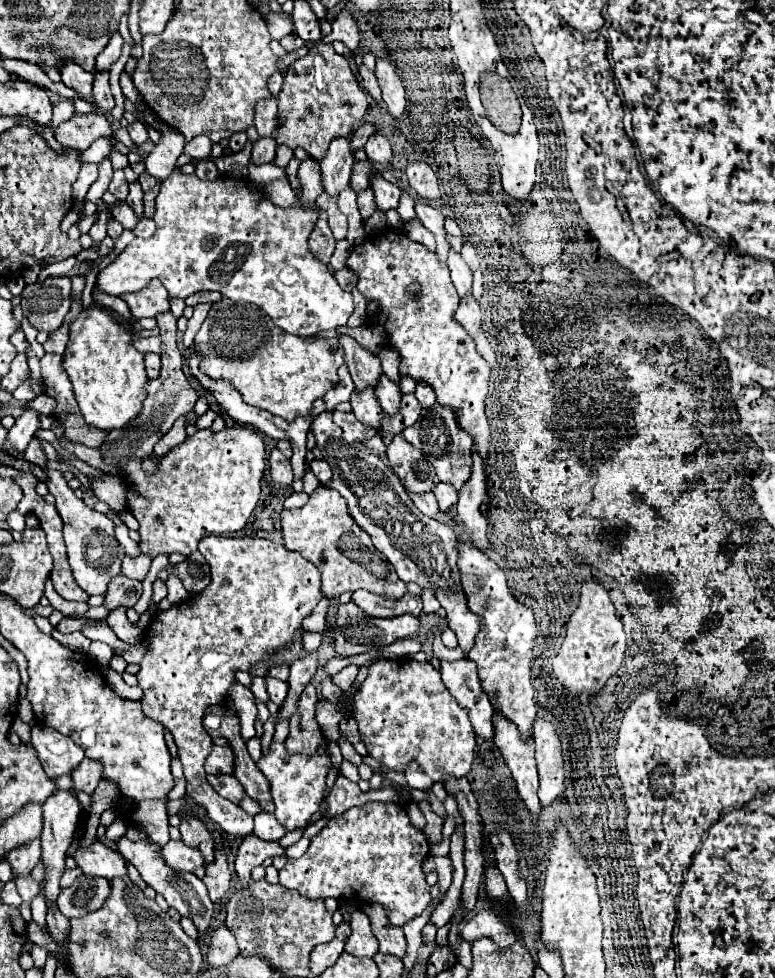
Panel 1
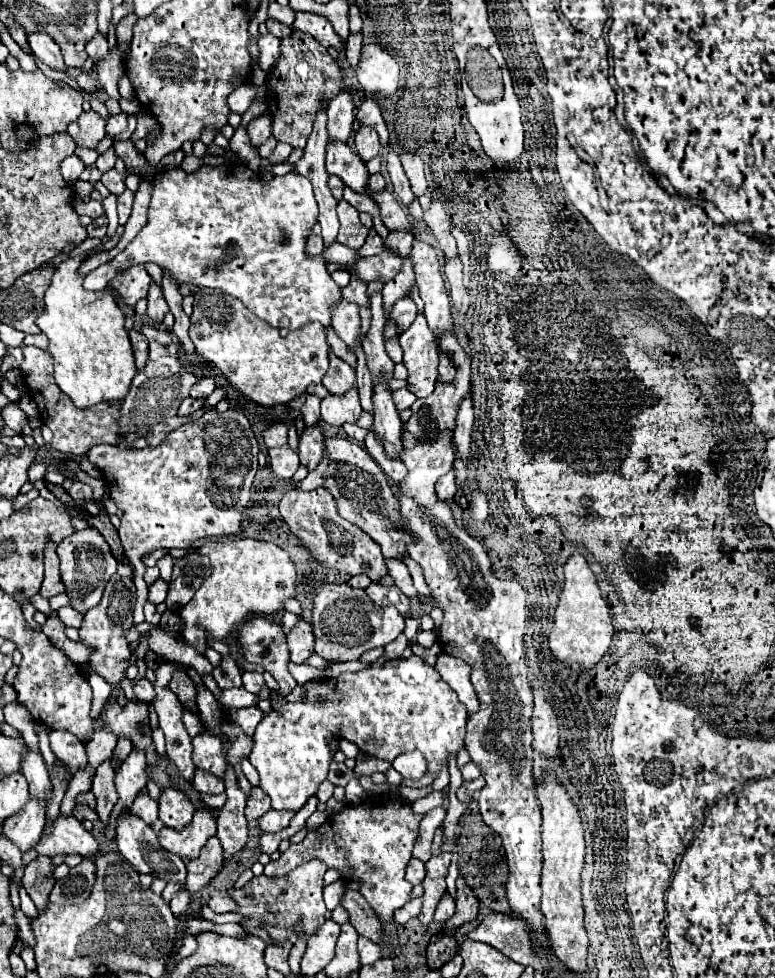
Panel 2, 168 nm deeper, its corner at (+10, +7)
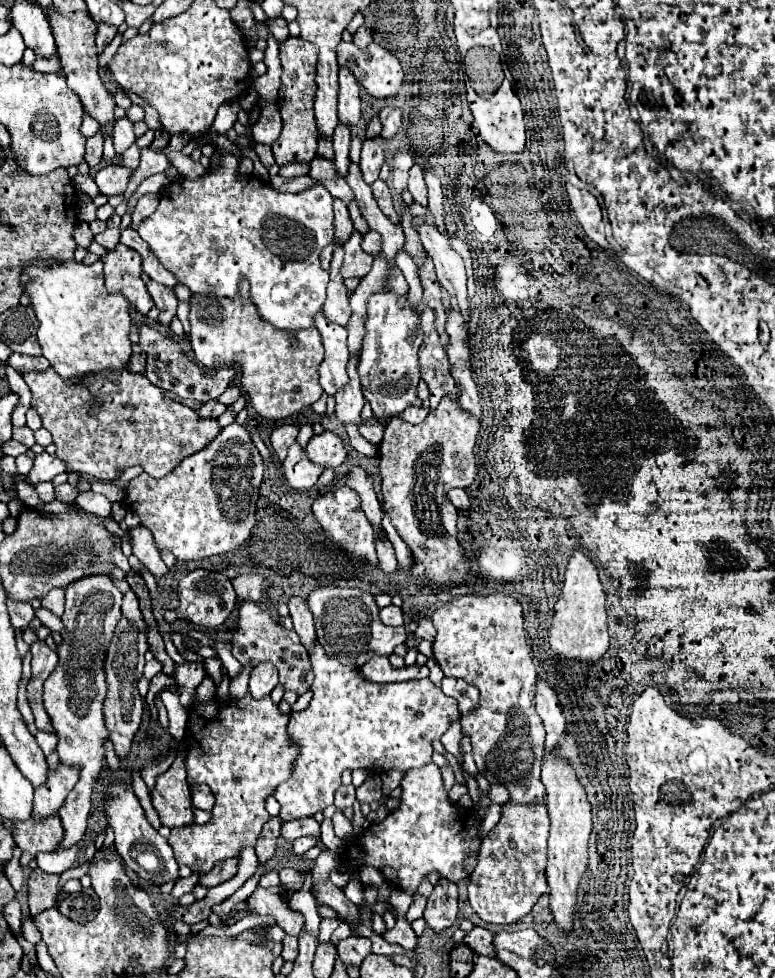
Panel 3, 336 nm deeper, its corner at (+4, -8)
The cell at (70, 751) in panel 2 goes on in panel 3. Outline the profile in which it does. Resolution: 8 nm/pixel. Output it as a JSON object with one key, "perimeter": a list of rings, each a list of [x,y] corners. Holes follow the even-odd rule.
{"perimeter":[[[91,574],[91,576],[75,580],[75,584],[69,584],[65,588],[65,612],[61,616],[61,620],[65,622],[65,630],[61,634],[63,642],[57,646],[57,654],[59,654],[61,664],[45,680],[45,694],[43,694],[45,708],[49,710],[51,716],[55,716],[55,730],[57,730],[57,738],[59,738],[57,754],[59,754],[61,764],[81,768],[79,782],[69,792],[61,810],[59,810],[59,818],[63,822],[65,832],[67,832],[67,836],[63,838],[63,848],[69,848],[75,842],[79,842],[83,838],[85,830],[87,830],[87,818],[91,814],[91,792],[93,792],[93,784],[97,782],[97,776],[101,772],[101,760],[105,756],[103,740],[109,734],[107,734],[107,728],[103,724],[103,710],[101,710],[103,708],[103,696],[105,696],[105,690],[107,690],[105,676],[103,676],[103,654],[105,654],[107,644],[113,636],[115,624],[121,616],[121,600],[123,600],[123,594],[113,584],[111,574]]]}

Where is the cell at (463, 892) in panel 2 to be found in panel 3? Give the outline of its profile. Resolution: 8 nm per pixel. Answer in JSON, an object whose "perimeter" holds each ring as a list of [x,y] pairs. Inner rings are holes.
{"perimeter":[[[473,926],[471,932],[465,934],[465,944],[475,952],[475,954],[483,954],[483,956],[495,956],[493,954],[493,934],[481,926]]]}

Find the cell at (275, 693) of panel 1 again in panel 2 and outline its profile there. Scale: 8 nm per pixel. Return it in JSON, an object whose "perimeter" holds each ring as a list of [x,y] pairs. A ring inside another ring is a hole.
{"perimeter":[[[245,671],[243,673],[243,689],[247,689],[249,693],[259,695],[259,691],[263,687],[265,687],[265,681],[263,681],[261,673],[257,673],[257,671]]]}

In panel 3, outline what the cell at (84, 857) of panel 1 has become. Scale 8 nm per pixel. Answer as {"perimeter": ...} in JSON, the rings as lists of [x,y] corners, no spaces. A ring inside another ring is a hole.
{"perimeter":[[[51,816],[51,820],[43,820],[43,824],[31,824],[31,818],[15,824],[15,844],[29,854],[39,852],[55,852],[65,836],[63,824],[59,816]]]}

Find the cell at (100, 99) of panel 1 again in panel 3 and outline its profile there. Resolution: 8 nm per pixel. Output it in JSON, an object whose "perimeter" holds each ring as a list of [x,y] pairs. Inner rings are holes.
{"perimeter":[[[99,24],[99,32],[97,32],[97,50],[103,52],[107,48],[107,44],[115,38],[117,28],[111,24]]]}

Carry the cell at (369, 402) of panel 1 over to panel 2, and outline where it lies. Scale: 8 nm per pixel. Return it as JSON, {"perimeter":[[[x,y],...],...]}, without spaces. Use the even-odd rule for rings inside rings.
{"perimeter":[[[333,351],[329,353],[329,369],[321,381],[329,393],[333,395],[343,395],[347,389],[353,387],[355,383],[355,371],[351,365],[341,361]]]}

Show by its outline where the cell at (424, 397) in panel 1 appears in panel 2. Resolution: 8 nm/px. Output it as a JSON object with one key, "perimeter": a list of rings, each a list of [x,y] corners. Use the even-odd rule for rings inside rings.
{"perimeter":[[[417,313],[413,325],[399,337],[403,349],[403,365],[409,369],[409,391],[419,399],[433,393],[437,383],[439,349],[433,331],[429,329],[423,313]]]}

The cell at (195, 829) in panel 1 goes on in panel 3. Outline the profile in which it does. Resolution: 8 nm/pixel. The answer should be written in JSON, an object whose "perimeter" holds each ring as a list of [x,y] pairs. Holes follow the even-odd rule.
{"perimeter":[[[185,740],[179,742],[179,752],[171,768],[157,776],[157,784],[151,792],[153,806],[159,812],[161,824],[169,828],[185,828],[195,822],[193,818],[193,804],[187,784],[187,772],[185,772],[185,756],[187,756]]]}

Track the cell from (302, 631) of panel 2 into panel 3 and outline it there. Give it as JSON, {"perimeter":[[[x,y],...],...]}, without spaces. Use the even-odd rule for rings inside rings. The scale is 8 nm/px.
{"perimeter":[[[293,596],[287,602],[287,606],[289,606],[289,614],[291,614],[291,620],[293,620],[295,632],[301,638],[301,644],[311,652],[315,648],[317,634],[315,634],[315,622],[313,622],[309,606],[301,598],[297,598],[297,596]]]}

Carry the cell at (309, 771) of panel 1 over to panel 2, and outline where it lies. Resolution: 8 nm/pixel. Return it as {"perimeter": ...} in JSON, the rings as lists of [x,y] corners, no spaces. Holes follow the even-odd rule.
{"perimeter":[[[411,655],[409,659],[393,659],[393,661],[387,661],[379,667],[369,667],[365,671],[357,671],[357,673],[341,673],[337,677],[315,679],[305,683],[305,699],[303,701],[285,702],[279,709],[273,709],[269,715],[265,715],[265,719],[259,723],[253,739],[255,739],[255,745],[253,745],[253,751],[249,755],[249,761],[255,765],[255,769],[259,771],[259,777],[261,777],[261,789],[269,795],[271,799],[271,807],[273,809],[287,809],[287,811],[299,811],[309,797],[313,797],[319,789],[319,785],[327,779],[327,771],[329,771],[329,765],[333,757],[331,745],[329,745],[329,739],[347,739],[351,743],[355,743],[365,755],[371,755],[371,757],[379,757],[379,759],[385,759],[385,761],[393,761],[399,753],[405,753],[405,751],[421,751],[427,759],[427,765],[429,765],[429,773],[439,773],[445,765],[447,765],[447,757],[449,753],[457,753],[461,747],[463,747],[463,739],[465,739],[465,723],[467,723],[467,709],[459,703],[457,699],[457,693],[445,683],[441,681],[439,673],[435,671],[435,667],[427,665],[421,657],[417,655]]]}

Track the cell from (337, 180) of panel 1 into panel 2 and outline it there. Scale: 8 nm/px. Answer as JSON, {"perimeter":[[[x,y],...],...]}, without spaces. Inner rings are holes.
{"perimeter":[[[343,87],[341,93],[329,101],[327,115],[329,115],[329,123],[327,123],[329,137],[347,141],[347,137],[353,129],[353,121],[355,121],[355,105],[351,101],[347,87]]]}

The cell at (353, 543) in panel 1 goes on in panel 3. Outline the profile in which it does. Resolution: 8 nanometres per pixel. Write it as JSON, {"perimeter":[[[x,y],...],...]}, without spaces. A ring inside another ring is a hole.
{"perimeter":[[[339,488],[339,490],[333,490],[333,492],[327,492],[327,494],[319,496],[313,502],[313,516],[321,524],[325,536],[339,550],[347,552],[349,556],[365,558],[367,564],[373,566],[373,568],[379,566],[379,560],[377,560],[377,554],[375,554],[375,534],[373,534],[373,526],[363,516],[363,512],[359,508],[359,498],[355,496],[355,492],[351,492],[351,488]]]}

